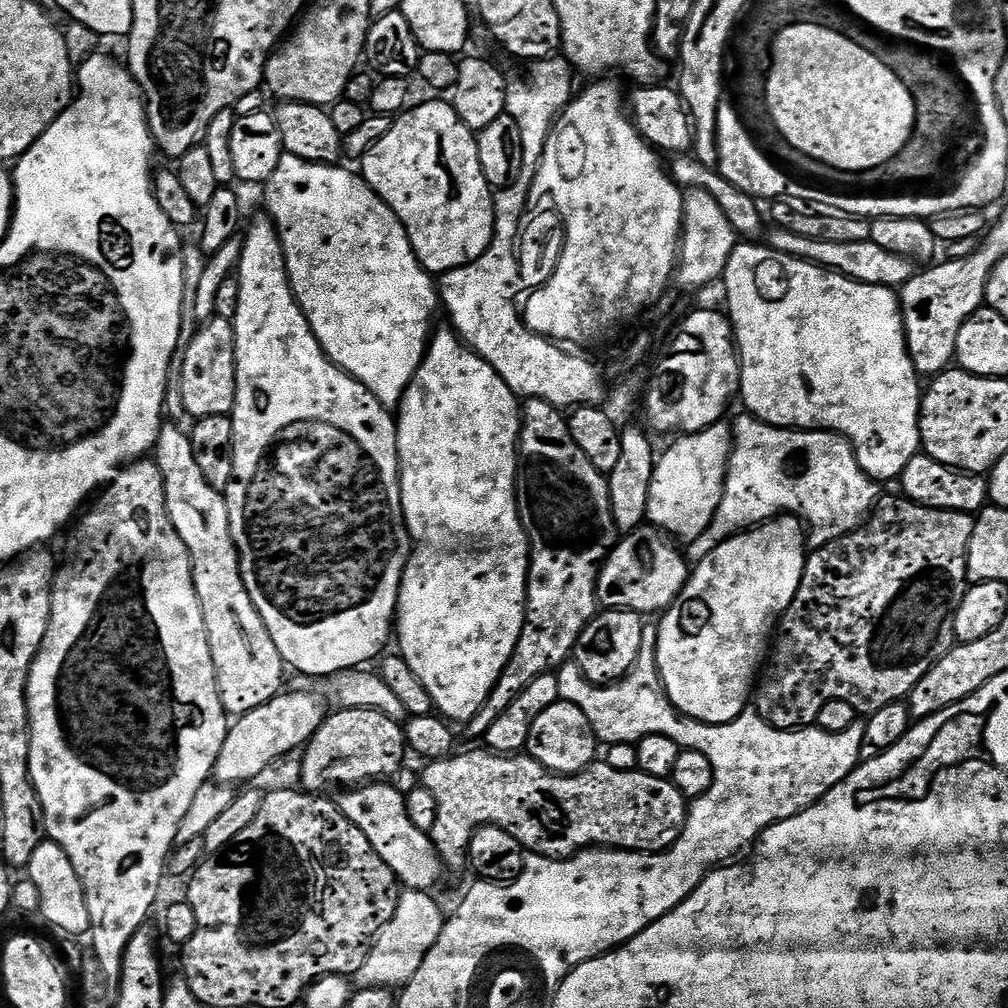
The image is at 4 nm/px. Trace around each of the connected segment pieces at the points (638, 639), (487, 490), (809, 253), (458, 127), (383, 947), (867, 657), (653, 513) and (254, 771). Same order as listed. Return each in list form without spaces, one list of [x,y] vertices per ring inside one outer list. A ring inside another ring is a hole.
[[[625,608],[597,611],[586,630],[582,630],[574,653],[575,664],[591,684],[615,684],[628,675],[642,650],[642,630],[645,623],[645,617],[641,613],[627,612]]]
[[[446,326],[441,332],[439,329],[439,331],[433,335],[428,345],[428,352],[424,356],[424,361],[420,364],[419,370],[414,374],[410,386],[405,390],[402,399],[400,399],[398,419],[396,420],[396,445],[398,446],[398,458],[400,459],[400,497],[402,498],[404,521],[408,527],[408,534],[412,537],[413,546],[412,555],[408,557],[408,565],[404,568],[404,577],[400,583],[400,601],[396,604],[394,632],[397,637],[400,635],[400,648],[398,648],[399,655],[404,656],[406,662],[410,662],[410,670],[414,670],[414,674],[418,674],[418,682],[422,682],[422,686],[426,686],[426,690],[432,699],[433,709],[435,709],[443,719],[449,722],[455,722],[455,720],[460,720],[459,722],[470,721],[474,718],[474,714],[478,714],[478,710],[482,710],[482,702],[486,702],[486,698],[492,692],[492,687],[500,681],[500,675],[506,670],[506,666],[510,662],[510,658],[518,646],[518,638],[522,634],[522,626],[525,623],[524,609],[528,603],[528,535],[524,533],[524,527],[520,521],[520,511],[516,505],[516,469],[518,467],[521,423],[521,401],[510,390],[510,386],[506,386],[506,382],[502,382],[498,370],[494,370],[494,366],[490,366],[490,362],[486,362],[482,359],[480,355],[477,354],[473,348],[469,347],[451,327]]]
[[[773,227],[771,231],[767,233],[769,236],[766,244],[775,252],[781,252],[811,264],[819,264],[830,272],[837,272],[860,284],[899,290],[914,275],[913,261],[902,258],[898,254],[890,254],[890,250],[882,250],[882,246],[878,246],[878,242],[872,239],[862,242],[830,242],[818,238],[806,238],[802,234],[794,234],[785,228]]]
[[[432,99],[436,100],[399,113],[390,130],[370,146],[358,168],[364,181],[402,222],[418,262],[430,274],[443,274],[474,262],[490,246],[494,235],[494,189],[482,174],[482,162],[478,162],[477,133],[458,118],[447,99]]]
[[[403,889],[399,896],[394,918],[380,931],[368,951],[366,962],[352,977],[357,989],[387,988],[394,990],[408,984],[417,973],[422,959],[433,948],[438,935],[444,929],[446,919],[439,904],[429,892]],[[397,986],[397,988],[395,988]]]
[[[903,494],[895,495],[881,495],[868,519],[859,528],[826,546],[815,549],[805,559],[804,573],[802,582],[798,586],[798,594],[792,605],[784,612],[774,633],[774,647],[771,649],[770,659],[754,688],[755,711],[759,712],[765,722],[774,725],[775,728],[790,732],[815,725],[818,710],[822,710],[822,706],[826,706],[826,702],[835,700],[850,702],[850,706],[854,706],[856,713],[863,714],[865,717],[874,715],[887,704],[901,703],[912,693],[914,686],[918,686],[920,679],[957,643],[954,634],[954,614],[958,614],[958,606],[962,606],[962,598],[968,593],[970,587],[968,547],[970,546],[970,534],[974,534],[976,516],[971,512],[951,512],[950,510],[927,508],[921,504],[915,504],[913,500],[909,500]]]
[[[721,422],[673,440],[676,441],[664,453],[661,451],[656,461],[650,482],[647,523],[677,541],[691,542],[710,526],[722,502],[728,459],[732,456],[732,430]]]
[[[312,690],[288,691],[281,691],[270,702],[250,710],[244,716],[235,717],[216,759],[214,776],[219,783],[237,786],[262,775],[275,760],[290,755],[295,748],[303,749],[313,734],[324,725],[326,709]]]

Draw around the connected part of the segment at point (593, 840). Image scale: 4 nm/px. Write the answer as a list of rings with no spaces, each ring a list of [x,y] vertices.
[[[483,750],[484,752],[464,752],[453,754],[442,760],[433,760],[425,763],[424,780],[422,787],[430,790],[430,794],[436,796],[438,802],[438,818],[434,818],[434,826],[430,833],[432,837],[432,845],[436,848],[436,853],[440,855],[440,862],[444,865],[449,873],[460,872],[463,868],[469,867],[468,863],[468,847],[472,841],[472,835],[484,827],[485,824],[493,824],[502,830],[506,830],[506,834],[514,834],[514,838],[518,838],[518,842],[526,850],[531,850],[537,856],[551,856],[553,858],[567,858],[575,856],[577,852],[591,850],[597,846],[602,848],[610,848],[613,850],[623,850],[626,852],[638,852],[641,854],[655,854],[663,852],[672,847],[672,844],[680,837],[684,824],[688,820],[689,801],[684,799],[684,795],[672,785],[671,779],[663,780],[657,776],[651,776],[639,770],[623,772],[616,770],[605,762],[593,762],[589,768],[585,768],[583,772],[578,772],[574,776],[560,776],[556,772],[552,772],[549,768],[544,768],[536,761],[533,756],[527,754],[501,754],[491,750]]]

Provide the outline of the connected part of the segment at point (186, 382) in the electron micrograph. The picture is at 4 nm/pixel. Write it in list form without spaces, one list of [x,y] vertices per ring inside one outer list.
[[[213,316],[199,325],[190,342],[190,346],[182,353],[182,398],[179,403],[192,418],[201,420],[211,416],[227,416],[236,401],[236,330],[233,321]]]

